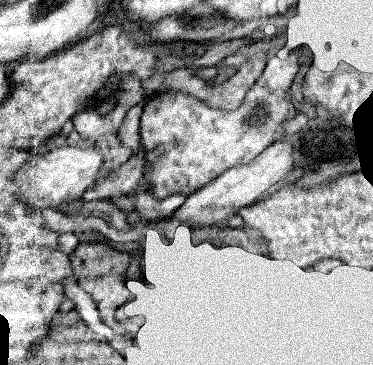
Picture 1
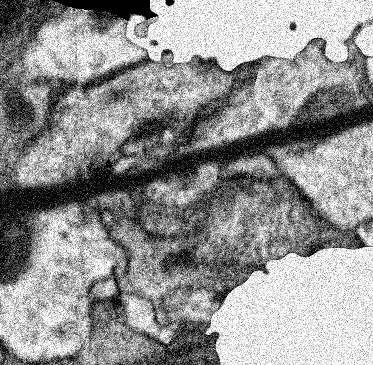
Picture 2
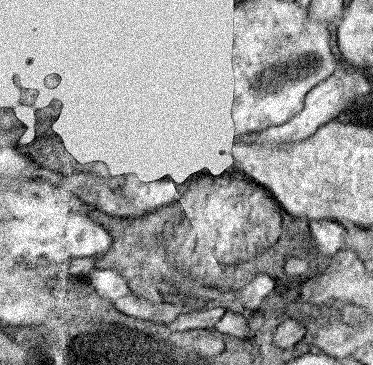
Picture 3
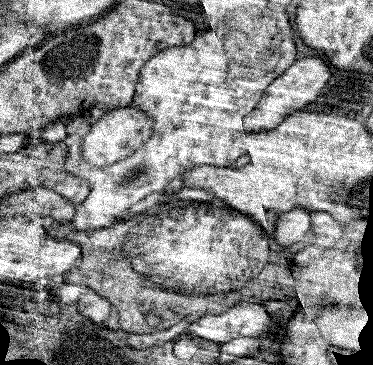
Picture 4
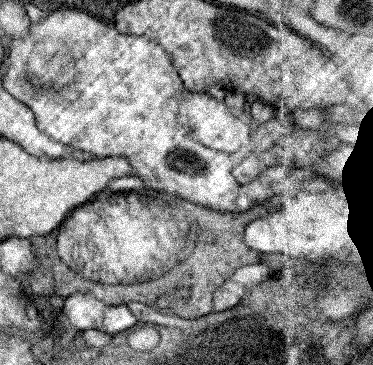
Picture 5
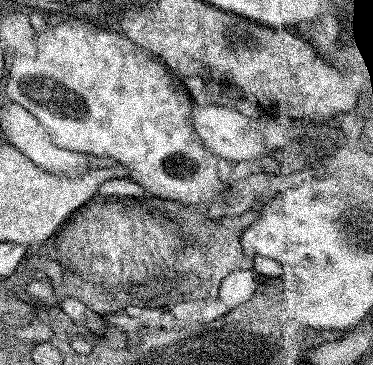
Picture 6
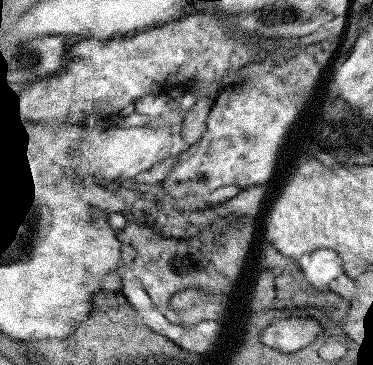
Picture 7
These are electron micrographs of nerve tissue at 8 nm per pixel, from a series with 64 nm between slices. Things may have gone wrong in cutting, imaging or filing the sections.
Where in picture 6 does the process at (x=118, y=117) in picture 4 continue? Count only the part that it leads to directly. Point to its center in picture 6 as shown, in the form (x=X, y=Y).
(x=230, y=136)

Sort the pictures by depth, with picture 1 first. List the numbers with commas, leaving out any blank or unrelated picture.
1, 7, 2, 6, 3, 5, 4

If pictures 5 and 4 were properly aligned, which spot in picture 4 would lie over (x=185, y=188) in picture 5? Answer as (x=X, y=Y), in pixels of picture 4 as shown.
(x=136, y=203)

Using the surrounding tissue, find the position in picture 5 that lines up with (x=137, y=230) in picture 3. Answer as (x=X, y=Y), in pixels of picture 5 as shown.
(x=215, y=225)

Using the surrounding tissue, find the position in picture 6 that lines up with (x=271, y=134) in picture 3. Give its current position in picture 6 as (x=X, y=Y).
(x=67, y=157)

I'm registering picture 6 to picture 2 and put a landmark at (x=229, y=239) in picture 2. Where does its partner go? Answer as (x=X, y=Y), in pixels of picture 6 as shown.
(x=149, y=255)

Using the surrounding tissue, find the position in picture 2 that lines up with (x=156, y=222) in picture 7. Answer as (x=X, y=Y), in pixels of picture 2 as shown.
(x=148, y=220)

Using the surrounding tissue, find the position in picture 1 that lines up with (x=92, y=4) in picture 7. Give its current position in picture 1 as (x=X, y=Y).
(x=25, y=28)

